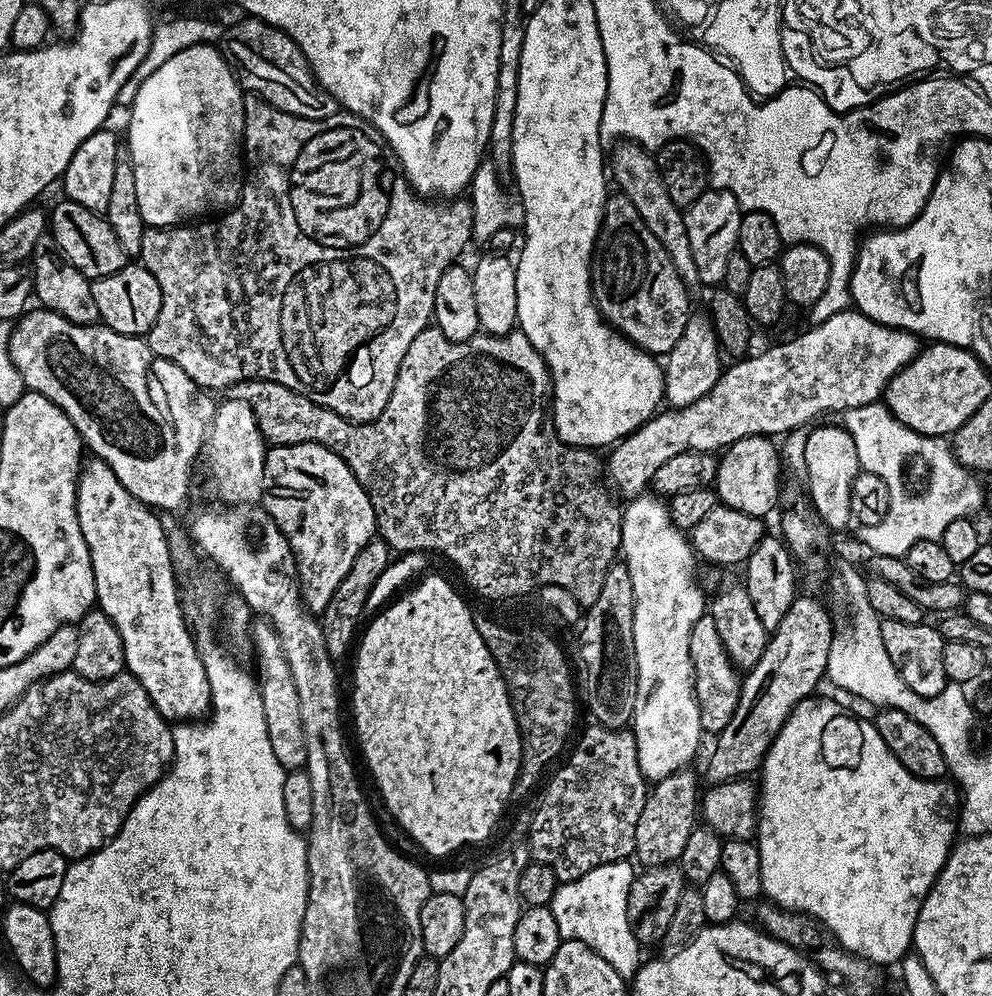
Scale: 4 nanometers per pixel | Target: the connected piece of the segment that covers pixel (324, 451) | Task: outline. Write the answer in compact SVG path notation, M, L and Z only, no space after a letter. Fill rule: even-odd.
M305 442L303 444L278 444L268 448L268 457L264 463L264 494L262 506L274 518L278 530L288 540L288 545L296 556L296 576L300 580L300 597L304 606L313 614L323 614L326 602L338 590L338 582L346 578L354 558L377 535L376 515L370 506L366 490L354 478L348 469L348 463L335 456L329 448L321 444Z

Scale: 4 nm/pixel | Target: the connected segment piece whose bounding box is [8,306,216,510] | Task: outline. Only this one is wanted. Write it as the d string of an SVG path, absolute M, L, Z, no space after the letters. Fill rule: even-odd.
M43 306L34 308L25 311L24 315L15 321L8 338L8 353L18 370L18 374L24 379L25 389L50 398L50 402L54 402L54 406L58 406L63 410L66 418L70 418L70 422L74 422L74 426L78 430L81 440L84 441L87 451L93 457L106 461L114 470L118 482L122 482L122 486L126 486L126 490L130 490L130 494L134 494L134 498L138 498L153 510L182 507L184 499L188 496L188 491L192 488L192 467L195 464L197 467L198 457L201 455L204 446L204 438L208 435L208 426L212 423L212 415L216 412L214 400L208 397L211 395L205 389L198 388L181 368L174 366L174 362L154 355L150 350L147 339L139 336L118 334L114 330L101 326L99 323L75 324L66 318L62 318L62 314L51 312L51 310Z

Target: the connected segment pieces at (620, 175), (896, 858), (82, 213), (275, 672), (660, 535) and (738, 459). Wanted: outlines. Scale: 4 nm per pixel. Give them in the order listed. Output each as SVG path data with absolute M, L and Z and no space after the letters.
M620 142L613 148L616 149L610 152L610 176L614 184L620 187L617 188L619 195L634 202L634 210L638 210L642 222L646 222L646 230L650 230L650 234L654 234L654 238L662 242L666 254L670 254L670 262L674 262L682 282L689 286L699 285L698 266L694 266L694 253L690 250L690 238L686 234L684 212L674 206L666 185L662 183L662 174L658 174L655 155L641 144L631 142Z
M816 699L803 700L786 718L782 730L764 755L762 771L759 773L761 776L760 780L758 779L758 819L754 839L762 854L763 895L779 908L788 908L791 912L804 912L813 920L819 920L846 950L881 966L889 966L888 964L892 963L895 965L909 955L918 910L926 894L940 877L942 866L952 851L954 837L957 835L955 832L958 832L958 792L947 779L923 780L911 776L906 766L902 766L902 762L898 762L894 754L890 754L886 742L882 742L882 734L878 734L871 719L859 720L858 717L851 716L836 700Z
M60 198L52 212L50 208L50 235L56 240L60 253L91 281L114 274L129 263L130 257L122 250L107 219L94 210L86 210L86 206L73 200Z
M263 618L253 619L250 625L250 641L256 647L256 673L254 679L260 689L262 698L262 714L266 714L266 734L270 738L270 746L274 749L274 758L284 767L285 773L301 771L308 763L306 754L306 730L302 730L302 709L298 703L298 689L294 687L294 678L290 674L290 666L286 663L286 654L282 654L282 642L270 621Z
M641 494L629 499L622 508L620 522L623 563L630 570L630 582L634 582L634 654L636 655L636 677L638 694L634 702L634 714L630 731L638 746L638 766L645 781L655 782L670 778L670 774L689 767L700 748L700 715L694 690L694 666L690 662L690 630L694 622L705 615L706 596L696 585L696 572L692 567L698 563L689 537L681 532L668 513L667 503L652 494Z
M751 436L742 438L734 442L728 448L723 449L716 465L716 482L715 489L719 503L734 510L744 511L755 514L764 514L768 505L775 504L776 499L780 496L780 468L782 472L782 456L771 439L766 436Z

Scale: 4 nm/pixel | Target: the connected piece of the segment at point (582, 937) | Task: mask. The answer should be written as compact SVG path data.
M617 860L598 866L577 880L563 881L550 905L561 940L586 942L590 950L606 958L606 962L625 978L635 976L642 963L642 946L634 938L634 930L630 930L628 917L628 895L634 879L631 864L628 860Z

